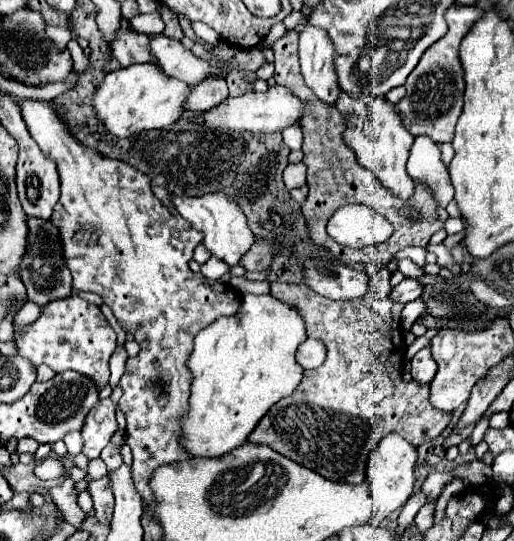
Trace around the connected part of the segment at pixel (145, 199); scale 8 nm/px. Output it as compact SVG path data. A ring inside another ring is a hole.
M25 99L21 107L31 137L37 141L45 157L51 157L57 163L61 199L55 205L51 223L59 227L63 259L73 275L73 289L101 295L119 325L133 333L135 341L141 345L141 351L127 359L127 369L119 381L123 389L119 405L127 415L127 445L133 449L133 485L151 507L151 489L147 489L147 481L153 467L157 469L159 465L187 459L187 453L179 449L179 413L187 409L187 389L191 379L185 361L191 355L193 337L215 319L235 315L241 299L229 285L209 281L201 273L189 269L187 263L191 261L195 247L203 241L203 233L193 229L181 217L169 213L169 209L153 195L149 179L143 173L123 161L99 157L99 153L83 149L79 141L71 141L67 129L63 129L63 121L59 121L59 115L51 105L47 105L47 101Z

